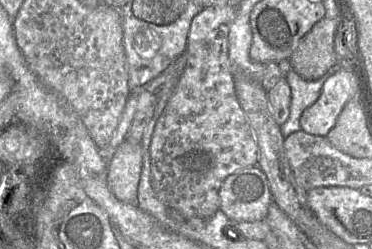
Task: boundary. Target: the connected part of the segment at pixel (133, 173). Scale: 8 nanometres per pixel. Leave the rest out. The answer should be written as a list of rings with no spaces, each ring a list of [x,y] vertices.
[[[125,139],[108,162],[107,184],[119,201],[137,204],[141,170],[141,143]]]

